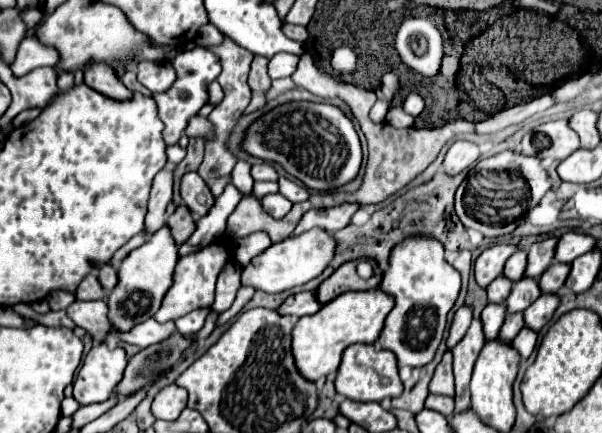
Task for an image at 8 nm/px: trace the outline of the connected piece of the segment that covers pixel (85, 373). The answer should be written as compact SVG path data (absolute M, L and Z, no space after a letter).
M106 343L92 347L74 381L74 399L80 405L106 401L122 377L124 365L126 351L122 347L110 349Z

